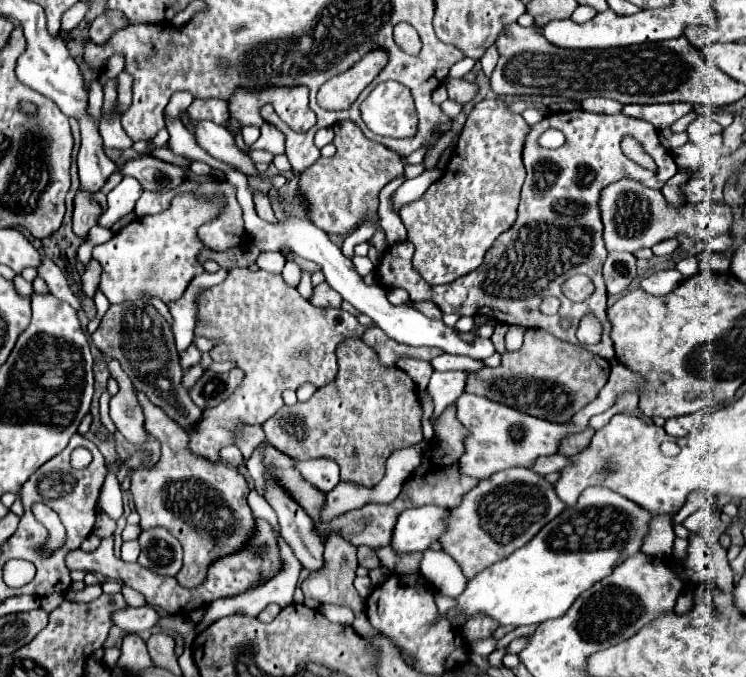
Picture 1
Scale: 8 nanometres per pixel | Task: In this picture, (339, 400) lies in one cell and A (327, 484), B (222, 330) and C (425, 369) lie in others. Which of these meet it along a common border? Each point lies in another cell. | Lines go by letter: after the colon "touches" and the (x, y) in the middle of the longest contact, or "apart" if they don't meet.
A: touches (325, 458)
B: touches (337, 361)
C: touches (408, 375)

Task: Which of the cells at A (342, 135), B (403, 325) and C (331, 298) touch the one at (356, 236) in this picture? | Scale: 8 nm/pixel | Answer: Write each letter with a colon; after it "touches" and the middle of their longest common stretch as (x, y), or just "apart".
A: touches (366, 222)
B: touches (344, 255)
C: apart

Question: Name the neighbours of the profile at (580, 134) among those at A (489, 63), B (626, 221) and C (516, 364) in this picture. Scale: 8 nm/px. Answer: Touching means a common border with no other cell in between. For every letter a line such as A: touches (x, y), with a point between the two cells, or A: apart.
A: apart
B: touches (600, 200)
C: touches (553, 335)

